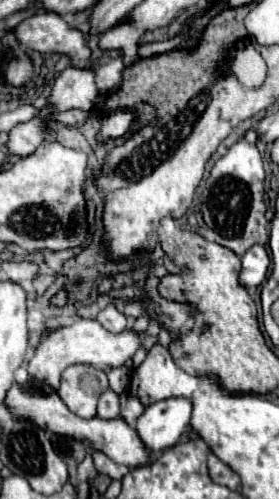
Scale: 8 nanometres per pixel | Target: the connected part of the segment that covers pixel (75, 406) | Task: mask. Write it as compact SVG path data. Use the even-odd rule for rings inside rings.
M72 365L62 373L58 395L72 413L84 419L92 419L96 417L98 395L102 395L106 389L108 377L104 371L96 371L90 365Z

